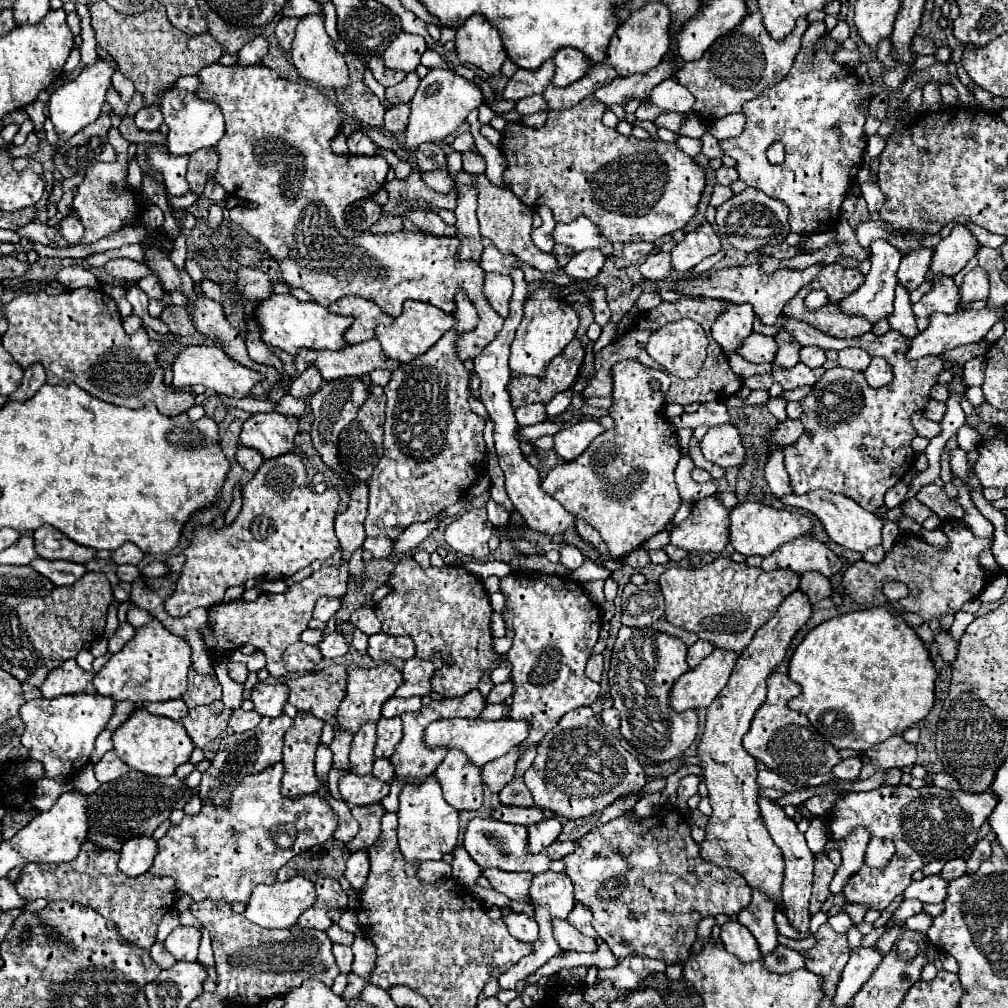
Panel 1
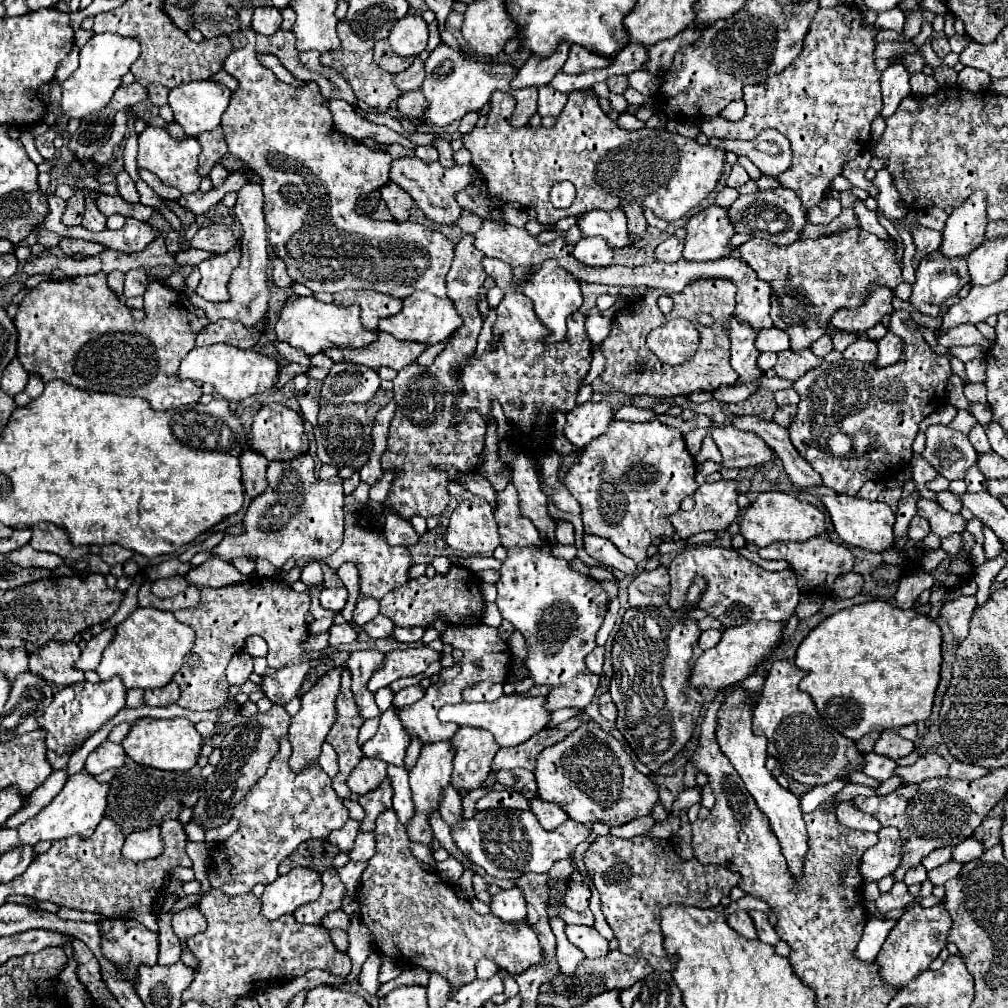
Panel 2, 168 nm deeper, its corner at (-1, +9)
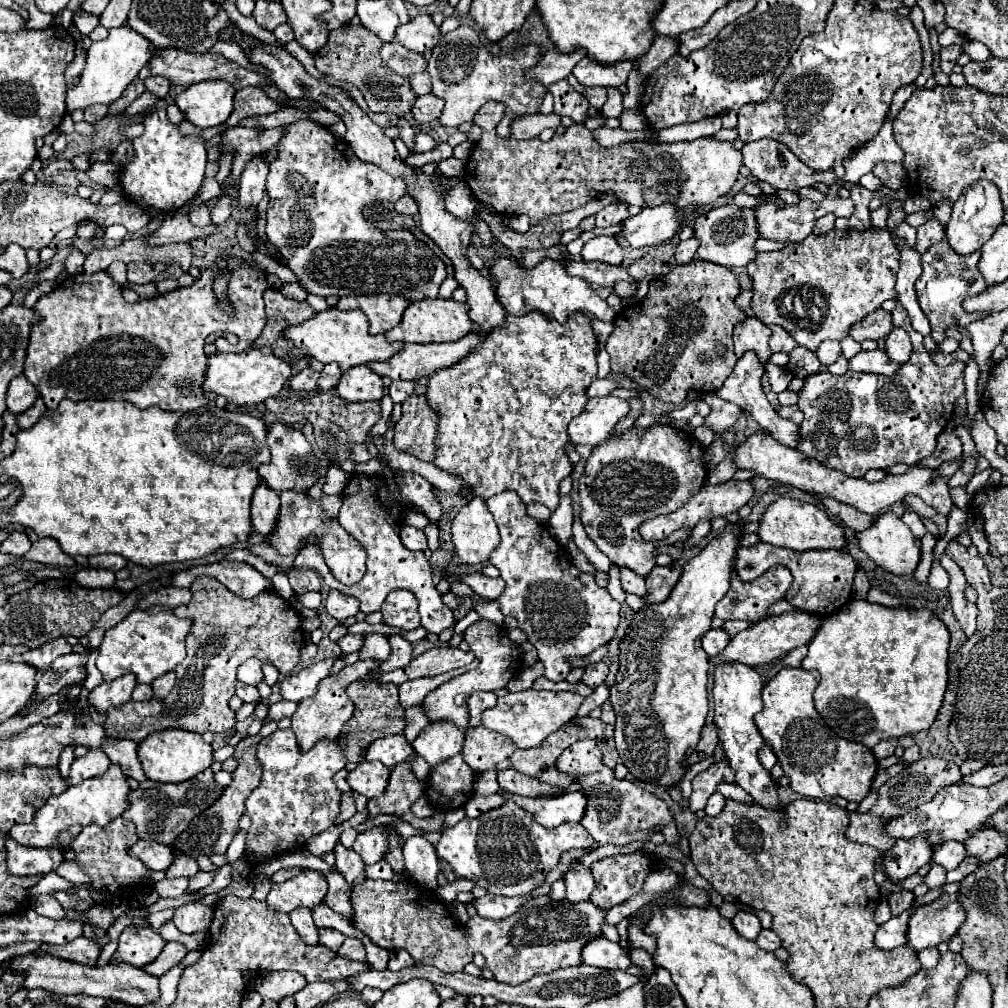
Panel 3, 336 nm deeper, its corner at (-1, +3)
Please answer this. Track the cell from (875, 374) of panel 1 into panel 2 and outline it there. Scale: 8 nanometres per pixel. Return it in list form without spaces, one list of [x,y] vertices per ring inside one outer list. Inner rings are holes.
[[[887,332],[885,338],[881,338],[877,342],[877,346],[879,346],[879,358],[877,358],[875,366],[891,366],[903,354],[903,340],[891,332]]]

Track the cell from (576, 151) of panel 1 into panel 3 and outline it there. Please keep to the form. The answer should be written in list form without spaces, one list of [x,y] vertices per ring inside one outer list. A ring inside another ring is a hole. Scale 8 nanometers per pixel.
[[[491,100],[475,114],[473,122],[477,126],[481,126],[483,136],[473,146],[473,152],[469,156],[467,170],[465,170],[465,180],[477,200],[493,206],[499,214],[507,214],[507,216],[527,214],[533,226],[539,224],[547,216],[555,216],[555,214],[563,214],[563,212],[581,208],[591,198],[595,198],[597,194],[605,194],[605,192],[615,194],[615,198],[619,202],[643,208],[643,206],[647,206],[647,202],[643,198],[643,190],[655,188],[659,184],[663,184],[663,186],[675,184],[679,188],[679,194],[671,200],[677,210],[683,210],[689,206],[709,206],[719,196],[727,194],[739,176],[739,168],[741,168],[739,150],[735,150],[731,146],[731,142],[719,142],[715,138],[697,138],[691,142],[671,142],[671,144],[637,142],[635,140],[635,142],[623,142],[615,148],[603,148],[593,138],[593,132],[585,124],[575,122],[565,130],[565,134],[561,134],[561,136],[555,134],[549,142],[543,142],[539,138],[517,140],[505,137],[498,139],[495,134],[495,126],[505,116],[505,106],[507,106],[505,102]]]

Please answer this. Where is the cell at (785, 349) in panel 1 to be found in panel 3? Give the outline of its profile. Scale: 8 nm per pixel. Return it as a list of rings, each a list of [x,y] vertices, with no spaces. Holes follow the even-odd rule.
[[[881,228],[869,230],[831,230],[827,234],[809,234],[799,246],[785,246],[777,252],[759,252],[755,260],[747,264],[747,272],[753,280],[753,312],[761,322],[777,324],[785,328],[791,338],[809,350],[817,350],[823,340],[841,340],[847,336],[847,328],[859,322],[863,316],[879,308],[885,300],[895,298],[895,280],[899,268],[899,250],[891,240],[891,234]]]

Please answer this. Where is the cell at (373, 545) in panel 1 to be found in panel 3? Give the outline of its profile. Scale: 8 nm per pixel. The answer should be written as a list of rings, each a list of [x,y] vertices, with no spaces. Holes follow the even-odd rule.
[[[407,524],[401,526],[401,542],[403,542],[405,548],[409,548],[409,550],[413,550],[413,552],[427,548],[427,538],[425,538],[425,534],[423,534],[421,530],[413,528],[413,526],[407,526]]]

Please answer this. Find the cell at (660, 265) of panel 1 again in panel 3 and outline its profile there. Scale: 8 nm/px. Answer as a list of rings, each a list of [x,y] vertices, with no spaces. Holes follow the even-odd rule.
[[[695,238],[679,242],[677,248],[675,248],[675,260],[677,260],[677,264],[681,266],[681,264],[687,264],[691,258],[695,258],[697,248],[699,248],[699,240],[695,240]]]

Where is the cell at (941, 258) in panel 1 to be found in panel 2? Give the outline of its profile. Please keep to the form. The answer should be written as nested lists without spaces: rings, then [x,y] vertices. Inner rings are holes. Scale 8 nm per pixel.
[[[973,192],[967,202],[957,206],[943,228],[943,242],[941,254],[947,258],[967,256],[979,244],[985,242],[985,226],[987,226],[987,212],[985,212],[985,192]]]

